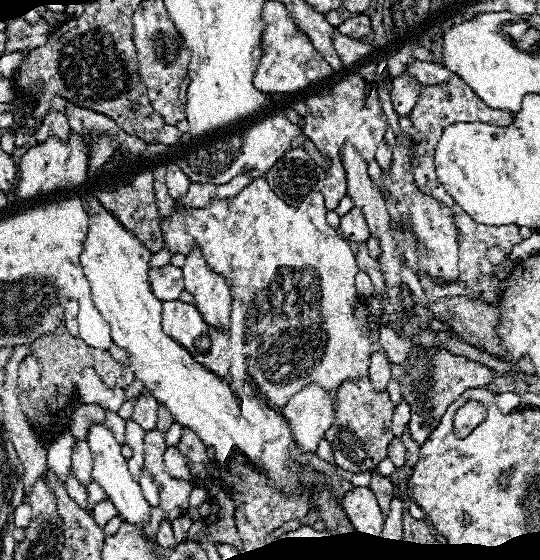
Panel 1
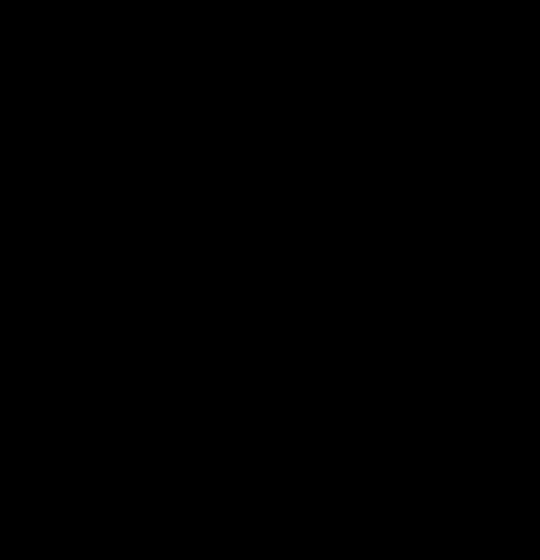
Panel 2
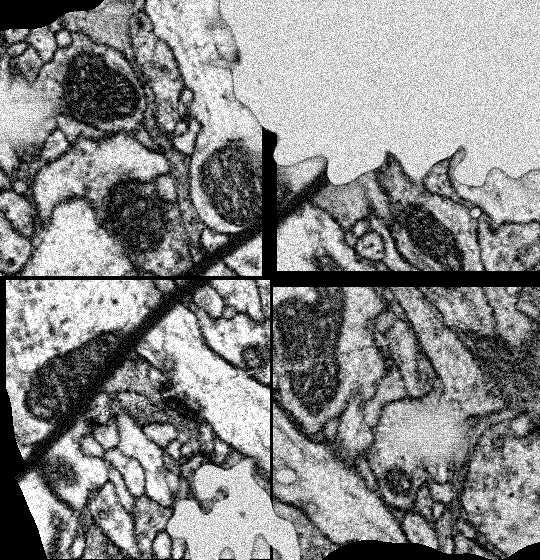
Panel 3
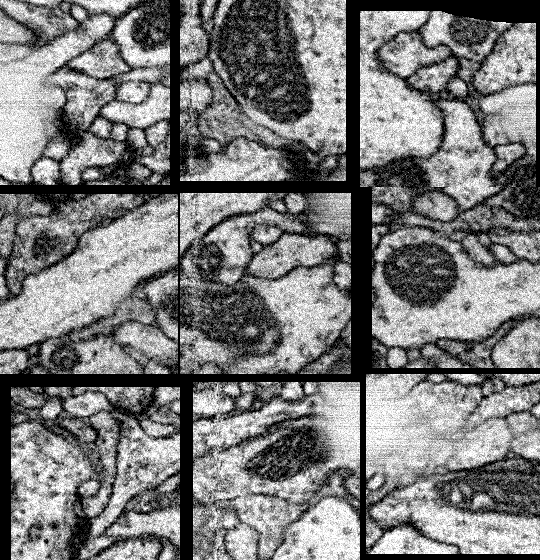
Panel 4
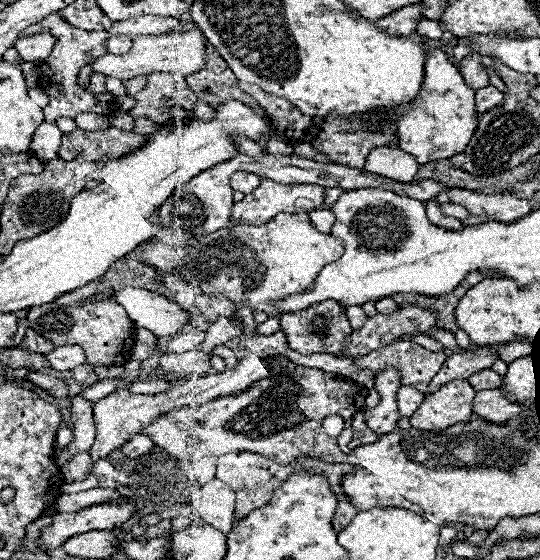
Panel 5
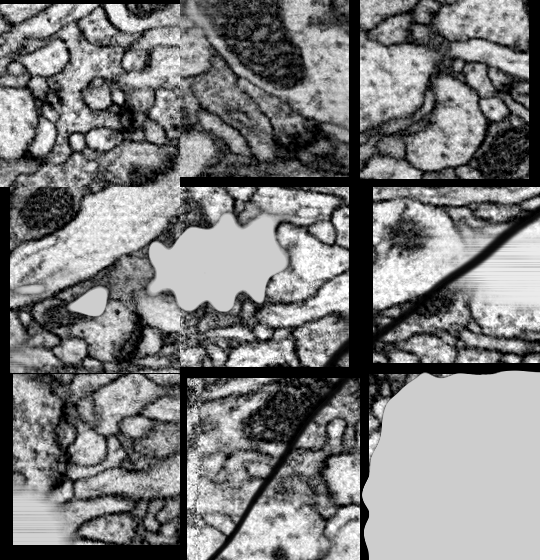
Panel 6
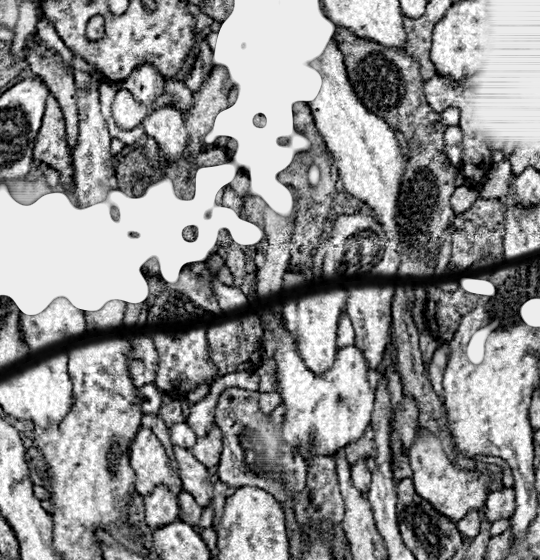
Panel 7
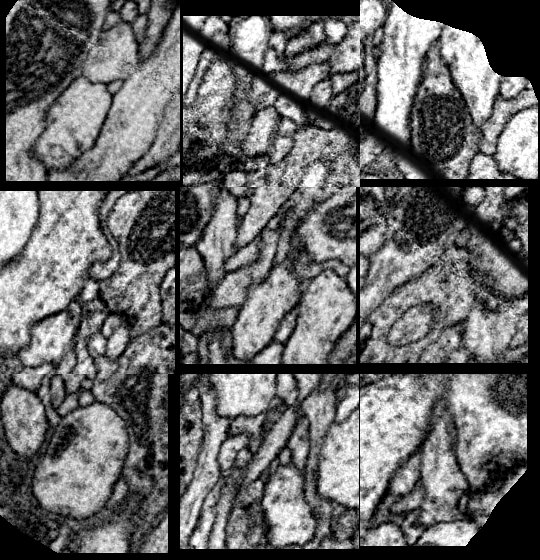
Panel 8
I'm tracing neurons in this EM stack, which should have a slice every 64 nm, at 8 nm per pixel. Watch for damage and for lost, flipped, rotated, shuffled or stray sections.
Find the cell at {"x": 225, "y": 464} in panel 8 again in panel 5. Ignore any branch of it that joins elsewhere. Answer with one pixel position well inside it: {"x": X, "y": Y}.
{"x": 504, "y": 208}

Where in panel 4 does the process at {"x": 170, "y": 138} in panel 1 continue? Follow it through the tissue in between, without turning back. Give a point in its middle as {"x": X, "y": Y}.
{"x": 486, "y": 257}

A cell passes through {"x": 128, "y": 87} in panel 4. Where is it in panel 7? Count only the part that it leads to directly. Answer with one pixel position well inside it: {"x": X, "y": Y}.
{"x": 530, "y": 190}

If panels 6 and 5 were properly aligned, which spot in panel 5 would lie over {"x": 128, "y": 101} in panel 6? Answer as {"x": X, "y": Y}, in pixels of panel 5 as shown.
{"x": 117, "y": 85}

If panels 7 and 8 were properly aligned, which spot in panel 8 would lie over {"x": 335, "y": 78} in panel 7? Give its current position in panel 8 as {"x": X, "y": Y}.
{"x": 408, "y": 101}

